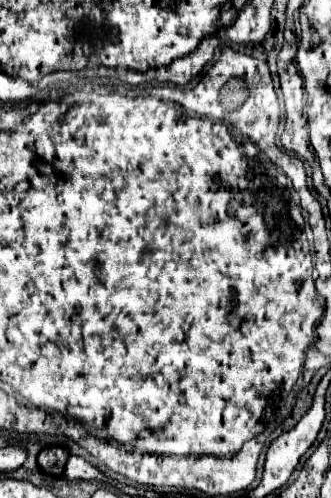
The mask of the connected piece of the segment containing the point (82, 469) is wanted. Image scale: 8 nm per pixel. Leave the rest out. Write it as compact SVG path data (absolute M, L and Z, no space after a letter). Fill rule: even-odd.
M70 457L68 463L66 463L66 469L64 469L64 477L66 479L84 479L84 481L90 481L90 479L96 479L96 481L106 481L106 475L100 473L94 465L90 465L88 461L80 459L80 457Z

